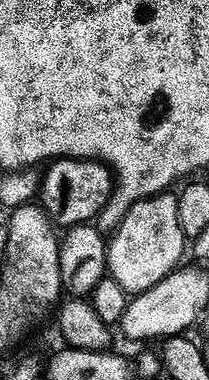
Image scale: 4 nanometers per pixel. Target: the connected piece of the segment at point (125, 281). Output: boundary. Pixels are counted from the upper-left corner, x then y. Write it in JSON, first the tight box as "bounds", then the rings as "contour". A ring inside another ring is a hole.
{"bounds":[108,193,188,296],"contour":[[[163,193],[137,203],[113,232],[108,250],[109,274],[124,288],[127,296],[142,295],[173,275],[179,270],[182,254],[188,251],[188,240],[184,229],[180,229],[178,195]]]}

